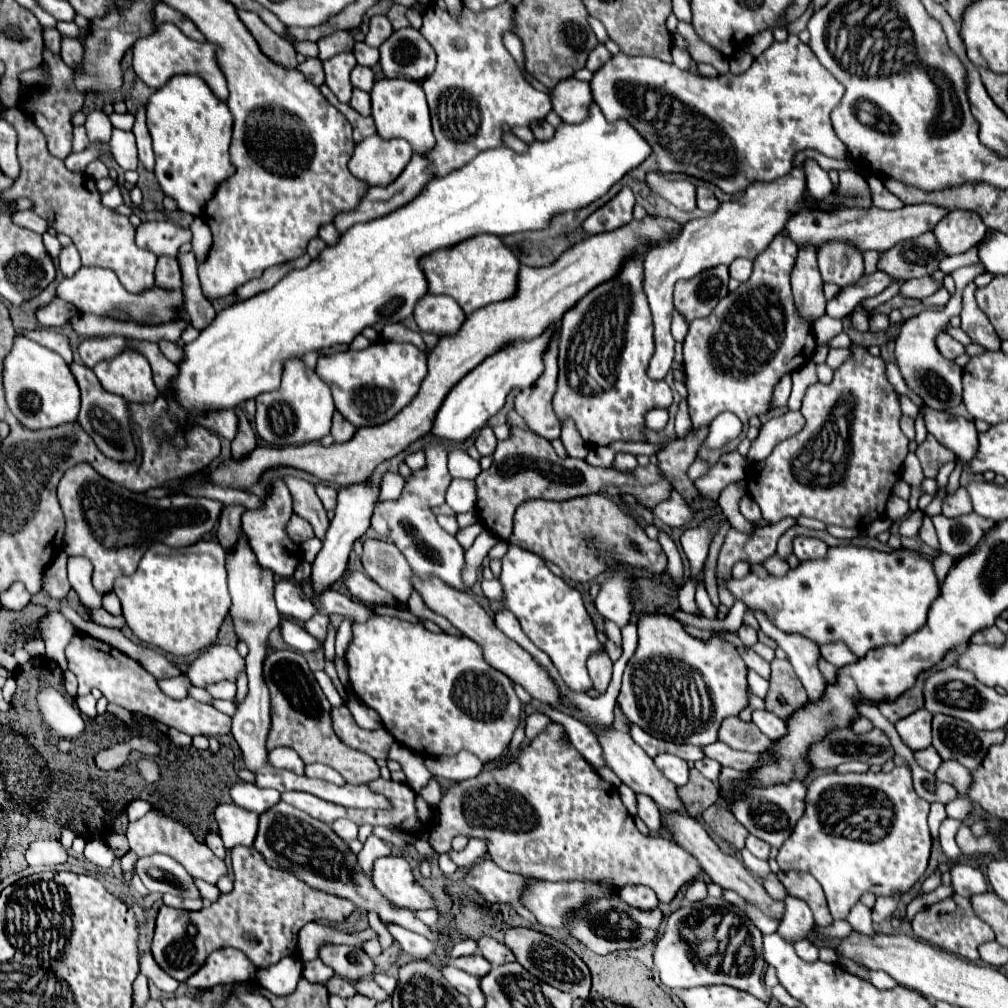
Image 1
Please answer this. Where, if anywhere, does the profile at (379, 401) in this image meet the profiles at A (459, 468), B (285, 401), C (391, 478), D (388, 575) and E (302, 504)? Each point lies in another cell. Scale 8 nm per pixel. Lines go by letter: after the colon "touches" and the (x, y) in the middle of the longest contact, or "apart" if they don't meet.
A: apart
B: touches (328, 386)
C: apart
D: apart
E: apart

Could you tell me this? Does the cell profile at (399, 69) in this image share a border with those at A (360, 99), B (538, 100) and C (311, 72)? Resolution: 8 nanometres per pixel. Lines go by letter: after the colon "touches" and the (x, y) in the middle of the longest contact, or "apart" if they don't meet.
A: apart
B: touches (433, 49)
C: apart

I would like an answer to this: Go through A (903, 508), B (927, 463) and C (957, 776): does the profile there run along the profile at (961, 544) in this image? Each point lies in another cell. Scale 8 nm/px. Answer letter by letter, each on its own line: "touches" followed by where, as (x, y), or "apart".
A: apart
B: apart
C: apart

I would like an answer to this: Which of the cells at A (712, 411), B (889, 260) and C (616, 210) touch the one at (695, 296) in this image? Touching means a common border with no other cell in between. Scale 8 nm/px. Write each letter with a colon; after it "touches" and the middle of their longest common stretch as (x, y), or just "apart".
A: touches (712, 311)
B: apart
C: apart

